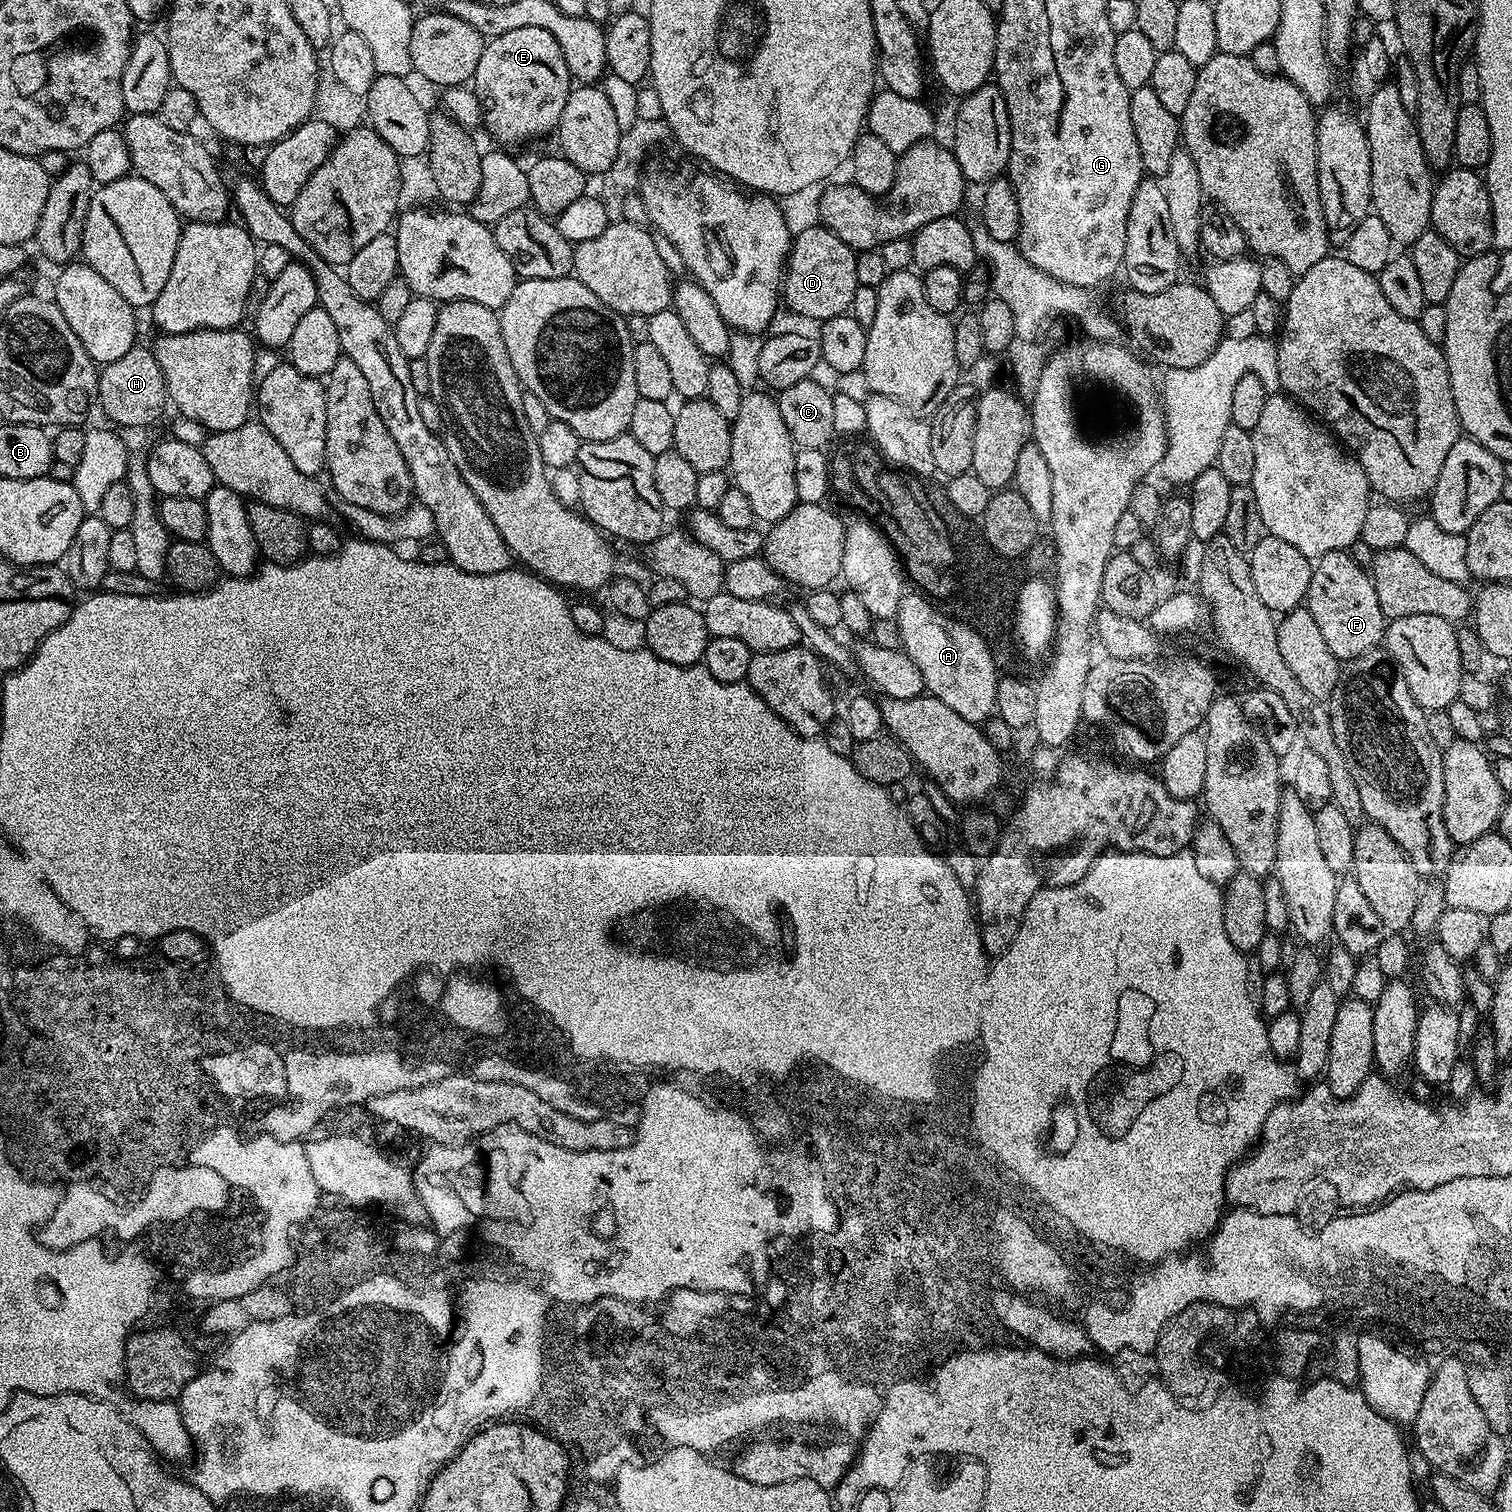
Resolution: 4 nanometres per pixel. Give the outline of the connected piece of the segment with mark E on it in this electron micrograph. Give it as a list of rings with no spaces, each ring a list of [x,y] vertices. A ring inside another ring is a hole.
[[[522,26],[522,30],[510,30],[510,34],[488,40],[482,50],[482,58],[478,58],[478,70],[473,74],[470,84],[480,99],[483,127],[488,127],[489,134],[500,146],[520,144],[531,136],[544,136],[547,132],[555,133],[560,127],[566,98],[570,98],[574,87],[562,46],[558,46],[550,30],[542,30],[538,26]]]

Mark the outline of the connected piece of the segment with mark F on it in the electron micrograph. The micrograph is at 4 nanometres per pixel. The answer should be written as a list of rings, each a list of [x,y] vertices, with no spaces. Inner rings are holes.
[[[1351,551],[1331,552],[1313,563],[1306,607],[1318,622],[1326,646],[1347,662],[1366,654],[1383,641],[1386,619],[1378,602],[1378,593],[1369,569],[1354,562]]]

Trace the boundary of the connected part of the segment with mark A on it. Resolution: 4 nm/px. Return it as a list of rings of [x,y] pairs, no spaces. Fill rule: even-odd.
[[[906,594],[900,599],[900,605],[895,614],[897,630],[900,632],[902,651],[907,654],[918,666],[922,674],[922,682],[925,689],[931,695],[938,697],[950,706],[951,710],[966,718],[977,726],[983,725],[996,711],[996,660],[988,649],[988,644],[983,635],[976,629],[960,623],[958,620],[941,620],[930,602],[926,602],[920,594]]]

